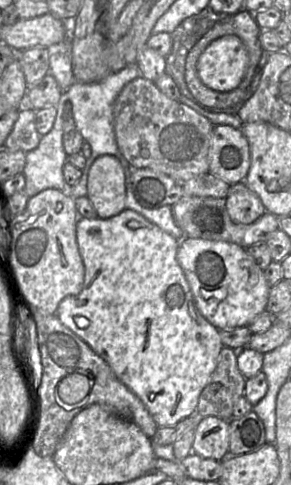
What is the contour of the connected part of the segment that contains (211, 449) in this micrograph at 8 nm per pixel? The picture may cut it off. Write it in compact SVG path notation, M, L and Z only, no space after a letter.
M215 416L198 418L192 453L222 461L227 456L231 456L229 455L229 443L229 421Z

